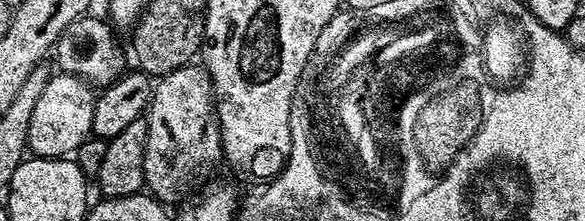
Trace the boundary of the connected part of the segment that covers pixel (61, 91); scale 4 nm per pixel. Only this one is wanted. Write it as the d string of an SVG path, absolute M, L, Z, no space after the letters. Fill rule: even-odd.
M68 73L49 76L34 113L30 118L27 148L38 157L63 157L75 154L84 141L93 136L94 103L97 94L87 81L79 81Z

